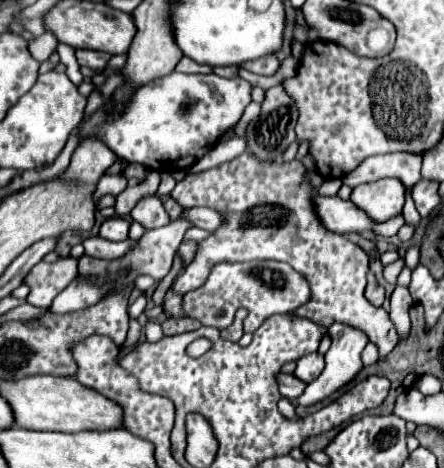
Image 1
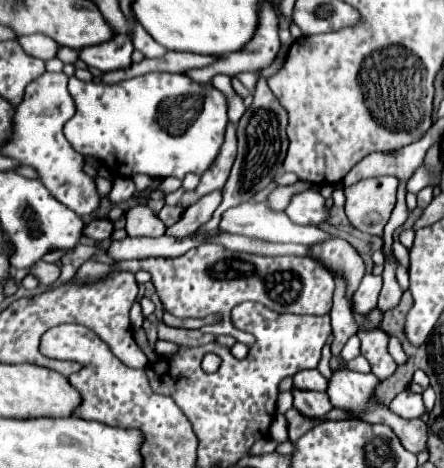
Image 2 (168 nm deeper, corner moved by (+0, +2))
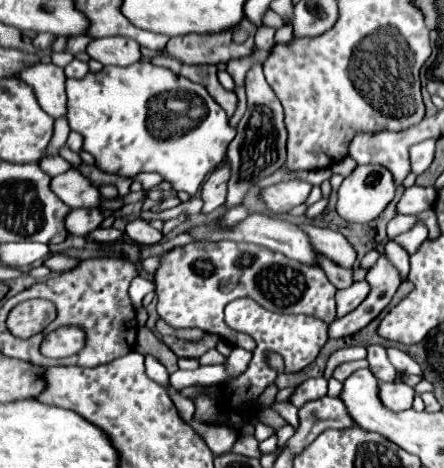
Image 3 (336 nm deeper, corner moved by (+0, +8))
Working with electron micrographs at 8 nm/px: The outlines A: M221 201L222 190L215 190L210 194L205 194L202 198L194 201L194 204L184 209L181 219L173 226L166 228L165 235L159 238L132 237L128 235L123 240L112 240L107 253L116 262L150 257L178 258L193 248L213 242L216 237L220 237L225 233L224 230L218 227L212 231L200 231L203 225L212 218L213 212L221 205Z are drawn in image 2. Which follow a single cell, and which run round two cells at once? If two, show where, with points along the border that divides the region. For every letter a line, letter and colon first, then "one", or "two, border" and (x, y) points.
A: two, border (199, 231), (180, 237), (165, 235)

